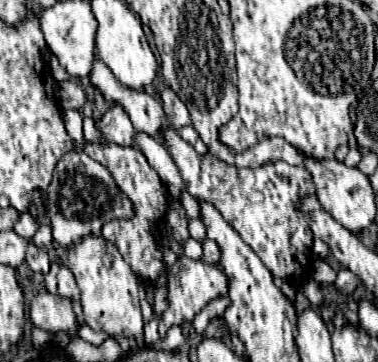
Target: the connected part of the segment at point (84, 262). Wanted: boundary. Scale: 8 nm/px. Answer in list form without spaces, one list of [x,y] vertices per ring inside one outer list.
[[[85,235],[75,247],[69,249],[69,269],[81,289],[83,315],[87,317],[87,325],[91,329],[135,339],[143,335],[137,277],[113,243],[105,241],[101,235]]]

